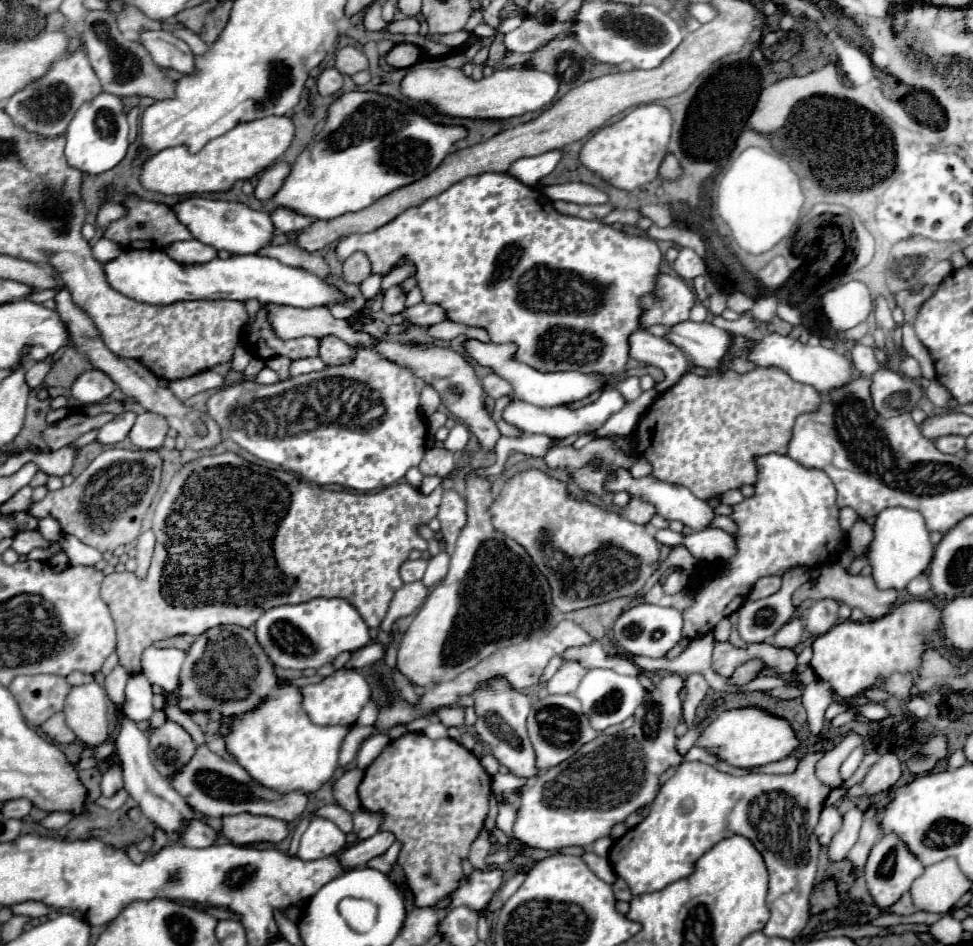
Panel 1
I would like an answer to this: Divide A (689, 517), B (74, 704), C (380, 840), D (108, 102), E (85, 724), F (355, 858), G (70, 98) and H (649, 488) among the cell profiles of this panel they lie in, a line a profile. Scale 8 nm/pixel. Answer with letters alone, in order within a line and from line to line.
A H
B E
C F
D
G

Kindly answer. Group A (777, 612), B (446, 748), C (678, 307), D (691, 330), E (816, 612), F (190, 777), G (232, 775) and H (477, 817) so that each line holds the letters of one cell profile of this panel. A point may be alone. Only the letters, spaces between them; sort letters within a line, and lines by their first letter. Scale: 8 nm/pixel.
A
B H
C
D
E
F G

